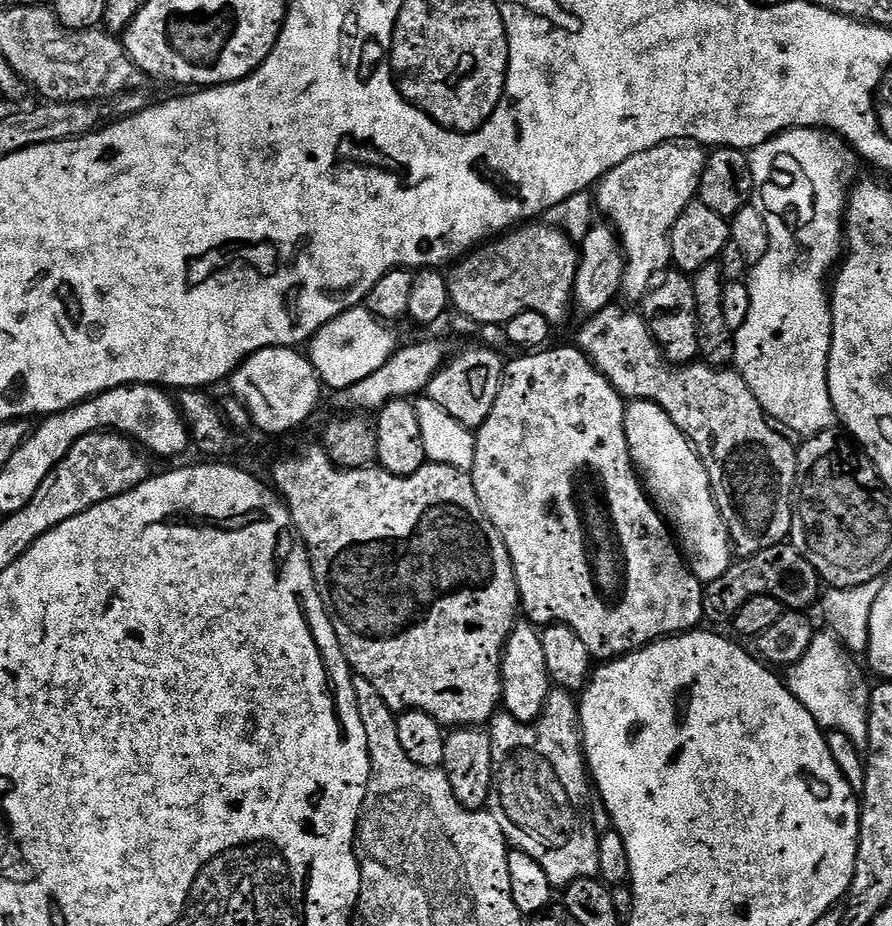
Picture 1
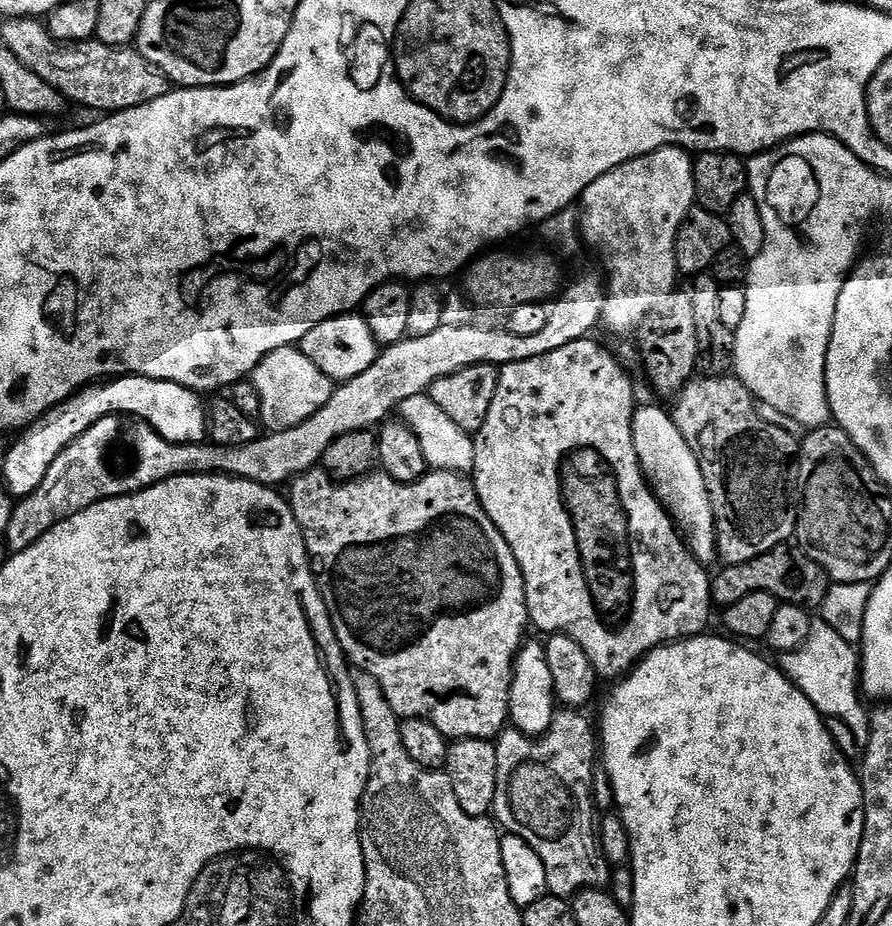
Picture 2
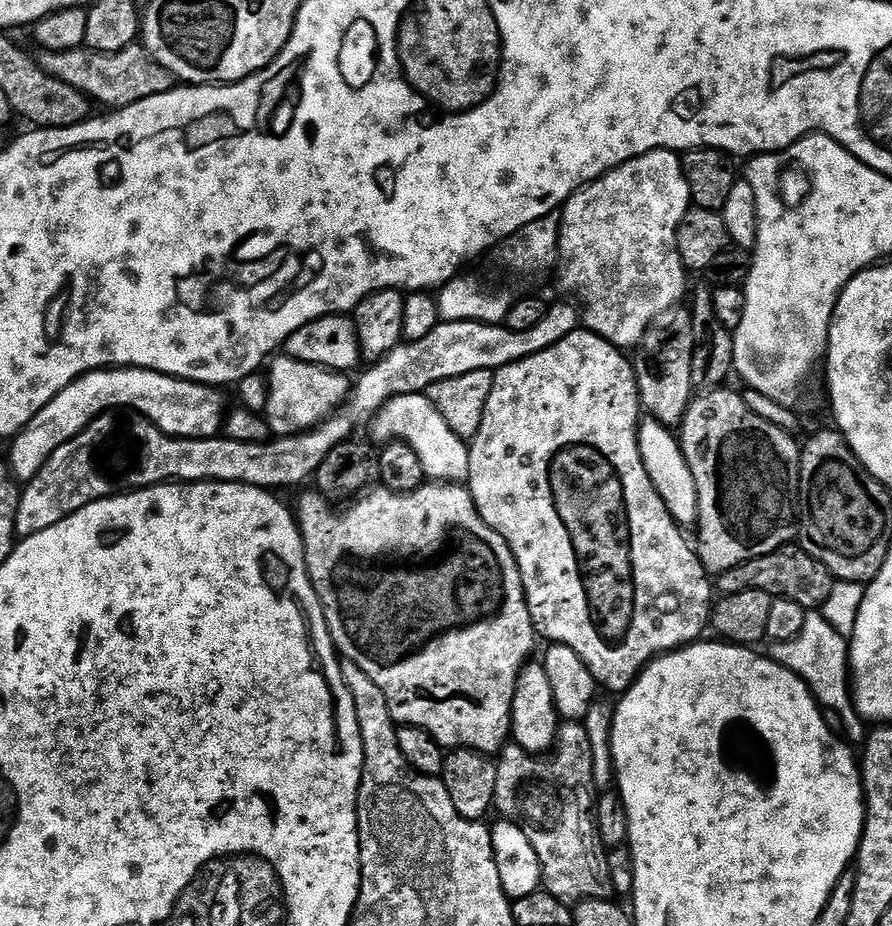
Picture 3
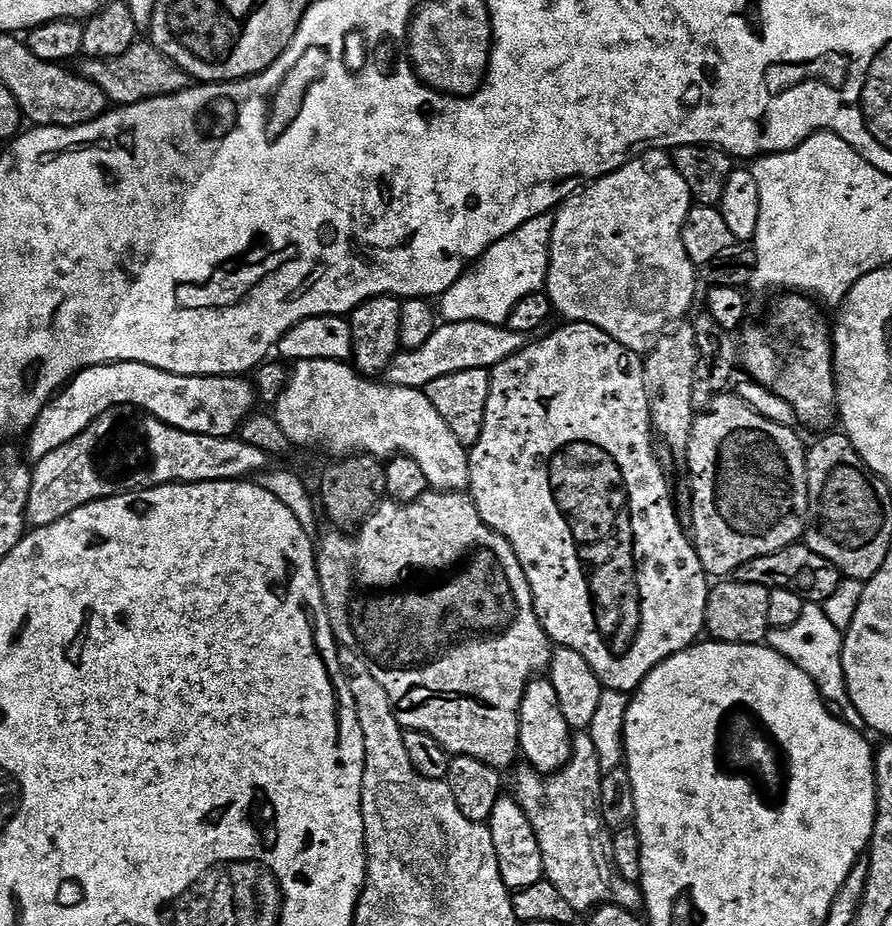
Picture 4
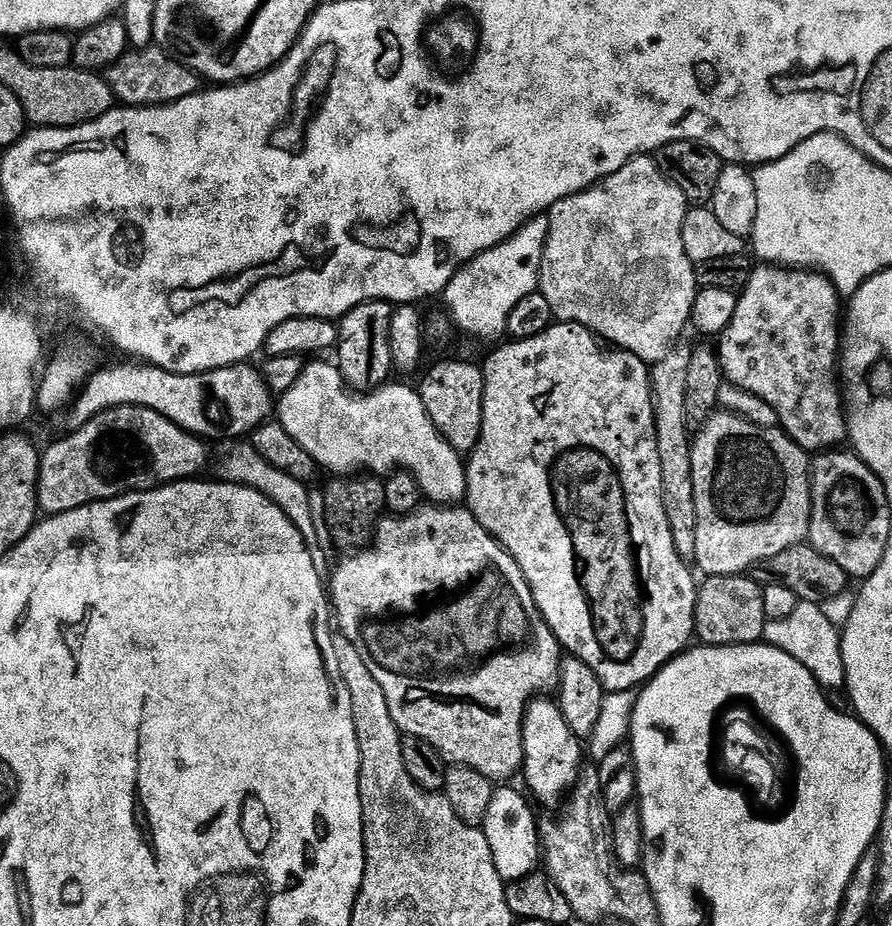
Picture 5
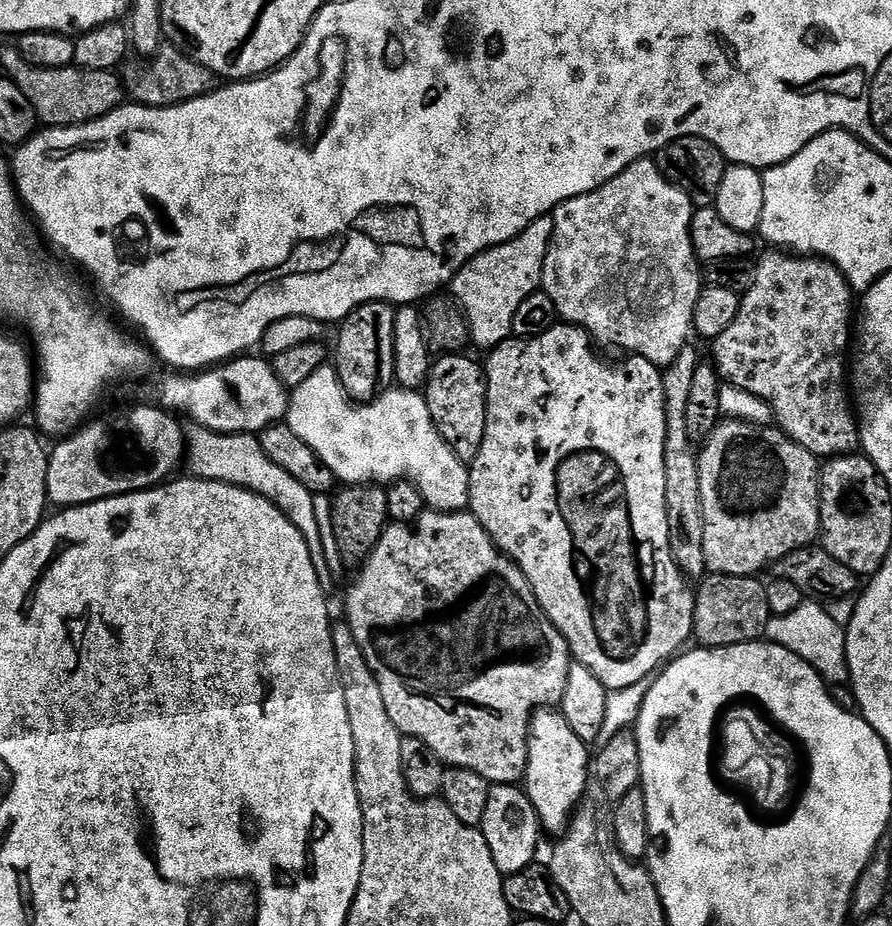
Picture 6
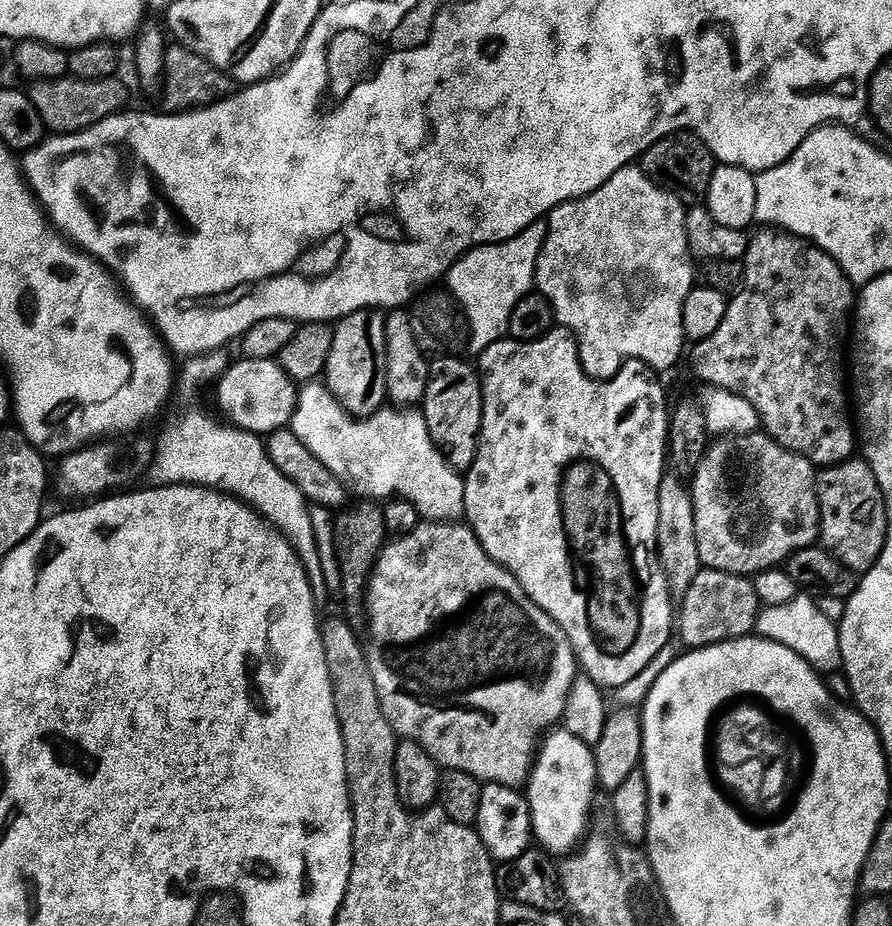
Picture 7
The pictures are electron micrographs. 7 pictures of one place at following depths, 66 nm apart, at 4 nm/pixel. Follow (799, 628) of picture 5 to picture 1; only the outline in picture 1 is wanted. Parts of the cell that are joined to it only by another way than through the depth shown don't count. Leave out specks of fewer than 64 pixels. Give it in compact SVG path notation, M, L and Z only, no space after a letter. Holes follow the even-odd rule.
M828 630L817 631L812 637L810 646L806 646L806 654L798 658L798 662L787 665L786 683L790 694L810 710L810 714L820 723L820 727L832 731L841 731L850 738L854 746L861 753L868 751L868 739L870 738L870 726L868 725L868 697L870 695L870 684L864 681L860 668L856 665L857 657L845 648L843 642Z

